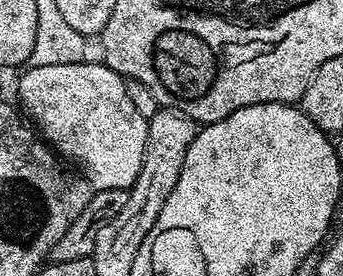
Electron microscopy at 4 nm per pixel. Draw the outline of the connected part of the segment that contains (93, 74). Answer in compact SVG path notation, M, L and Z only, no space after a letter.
M84 60L77 66L24 69L19 78L22 109L64 159L79 161L78 169L92 191L130 190L137 172L141 172L141 160L145 160L147 119L130 102L123 77L102 61L91 61Z

